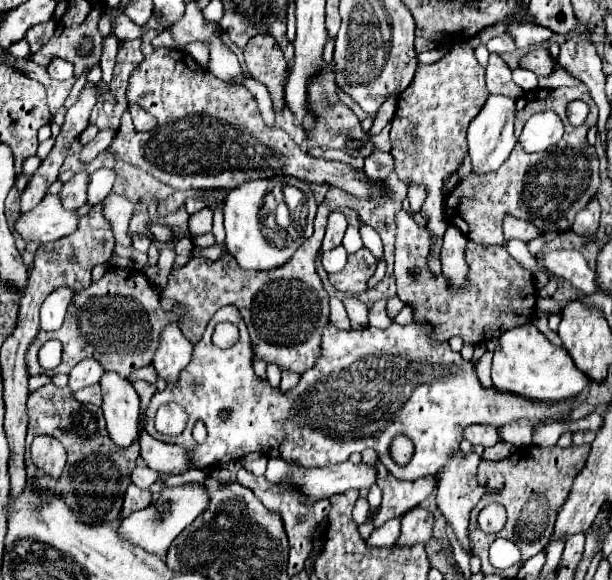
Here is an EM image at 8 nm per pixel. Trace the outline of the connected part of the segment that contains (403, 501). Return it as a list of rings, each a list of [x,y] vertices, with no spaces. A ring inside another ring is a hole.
[[[373,450],[363,452],[363,462],[375,466],[377,470],[377,486],[383,492],[381,506],[373,518],[373,526],[379,528],[391,518],[401,518],[411,508],[419,506],[421,500],[425,500],[435,490],[435,476],[425,476],[413,482],[397,480],[391,476],[383,464],[377,462],[377,454]]]

